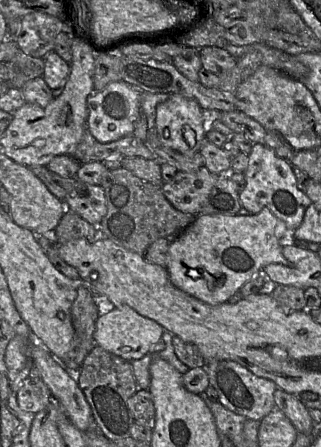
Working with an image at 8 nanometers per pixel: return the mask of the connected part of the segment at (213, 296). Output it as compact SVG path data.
M267 207L258 214L200 214L192 224L170 242L166 270L174 286L209 305L220 305L263 268L272 263L291 266L284 257L282 248L285 238L290 236L286 224L278 219Z

